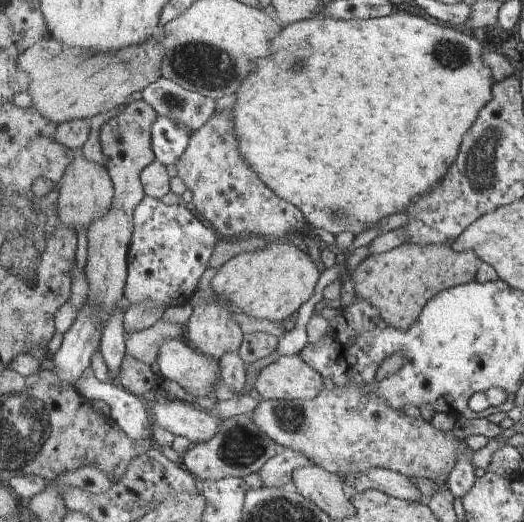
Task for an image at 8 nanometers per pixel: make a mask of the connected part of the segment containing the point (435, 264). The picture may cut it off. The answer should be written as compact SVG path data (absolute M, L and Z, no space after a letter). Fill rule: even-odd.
M406 243L381 254L371 254L355 269L352 279L355 281L357 295L372 302L380 311L384 321L401 330L409 330L419 320L423 309L432 298L444 290L461 286L477 279L480 257L472 251L457 252L450 244L414 244Z

